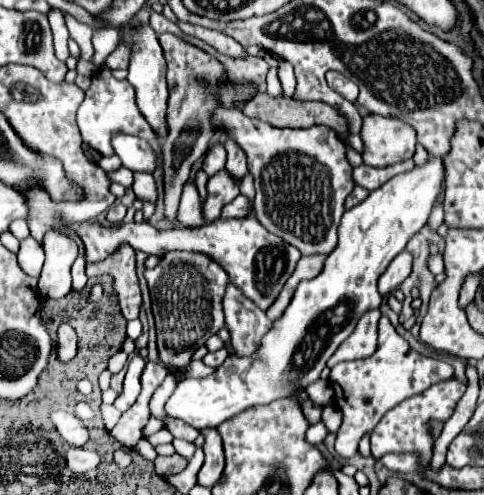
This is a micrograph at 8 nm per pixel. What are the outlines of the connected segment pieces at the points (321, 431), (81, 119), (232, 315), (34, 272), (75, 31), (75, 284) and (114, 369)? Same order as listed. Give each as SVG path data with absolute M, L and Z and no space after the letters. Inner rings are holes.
M322 422L312 424L312 426L308 428L308 432L306 432L306 442L310 442L310 444L320 444L320 442L324 442L326 434L328 434L328 430L326 430L326 426L324 426Z
M98 70L92 76L92 86L86 90L86 98L78 108L78 128L82 140L102 156L114 156L114 148L110 146L110 138L114 134L130 134L146 142L156 140L156 132L150 128L134 102L134 88L128 80L116 80L110 70Z
M230 283L227 288L222 301L224 316L226 316L226 328L230 332L230 344L236 356L250 356L256 354L262 336L270 330L272 322L268 320L268 316L254 306L254 302L250 302L248 298L242 296L242 291L238 290L236 286Z
M28 236L28 238L20 240L18 264L28 276L34 276L34 278L40 276L40 270L44 264L44 252L42 252L42 246L38 242L34 242L34 238Z
M64 12L64 20L66 20L66 26L68 26L68 32L70 36L78 42L80 46L80 58L82 60L92 60L94 56L94 48L92 48L92 28L86 26L86 24L80 24L76 18L72 18L68 12Z
M78 256L72 264L72 290L82 290L86 286L86 274L84 274L84 256Z
M120 350L118 353L116 353L115 355L113 355L111 357L110 360L114 359L115 361L112 362L109 360L108 362L108 370L112 373L112 374L116 374L119 371L121 371L127 364L127 357L128 355L126 353L124 353L124 351Z

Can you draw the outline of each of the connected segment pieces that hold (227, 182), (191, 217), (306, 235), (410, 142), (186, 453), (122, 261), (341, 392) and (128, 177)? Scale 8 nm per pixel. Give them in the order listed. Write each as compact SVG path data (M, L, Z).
M228 170L208 178L208 198L204 204L204 220L214 222L220 216L220 208L238 196L238 178L230 178Z
M186 184L182 190L182 198L178 206L178 222L186 228L200 226L200 200L194 184Z
M220 108L214 114L214 124L226 126L230 136L244 148L248 156L248 172L254 176L254 216L258 222L278 234L282 240L296 246L302 254L330 254L336 248L338 224L344 214L344 200L354 190L352 166L346 160L346 150L334 130L328 126L310 128L276 128L254 118L246 118L240 110Z
M378 114L364 116L362 140L362 158L368 166L390 166L394 162L412 158L416 148L416 132L410 124Z
M175 438L172 444L175 448L175 452L179 454L180 456L186 458L188 461L193 456L196 450L196 447L194 444L189 443L185 440Z
M122 246L108 256L100 266L86 266L88 276L110 274L114 278L114 292L120 300L120 310L126 320L134 320L142 308L142 294L136 276L136 252L130 246Z
M382 316L378 324L378 350L368 358L340 362L330 370L334 404L342 410L344 416L336 438L336 454L340 458L352 458L358 452L360 440L374 430L374 426L390 408L410 398L412 394L420 394L428 386L452 376L454 370L450 364L412 350L408 342L394 330L390 320Z
M122 166L118 172L110 174L110 178L112 178L114 182L120 182L120 184L124 184L126 188L130 188L130 186L132 186L132 182L134 182L134 180L132 180L132 178L134 178L134 172Z

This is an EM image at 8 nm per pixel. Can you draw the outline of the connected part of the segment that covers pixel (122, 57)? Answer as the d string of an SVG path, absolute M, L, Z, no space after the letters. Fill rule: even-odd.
M120 44L108 58L106 58L106 66L110 70L116 70L116 68L126 68L130 62L130 48L126 48L124 44Z

